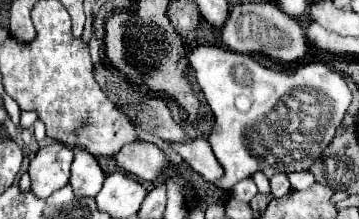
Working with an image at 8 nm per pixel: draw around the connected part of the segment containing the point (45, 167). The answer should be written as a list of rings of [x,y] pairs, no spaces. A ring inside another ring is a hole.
[[[53,143],[41,147],[29,163],[31,191],[37,193],[37,197],[49,197],[53,191],[67,185],[71,161],[73,151],[67,145]]]

